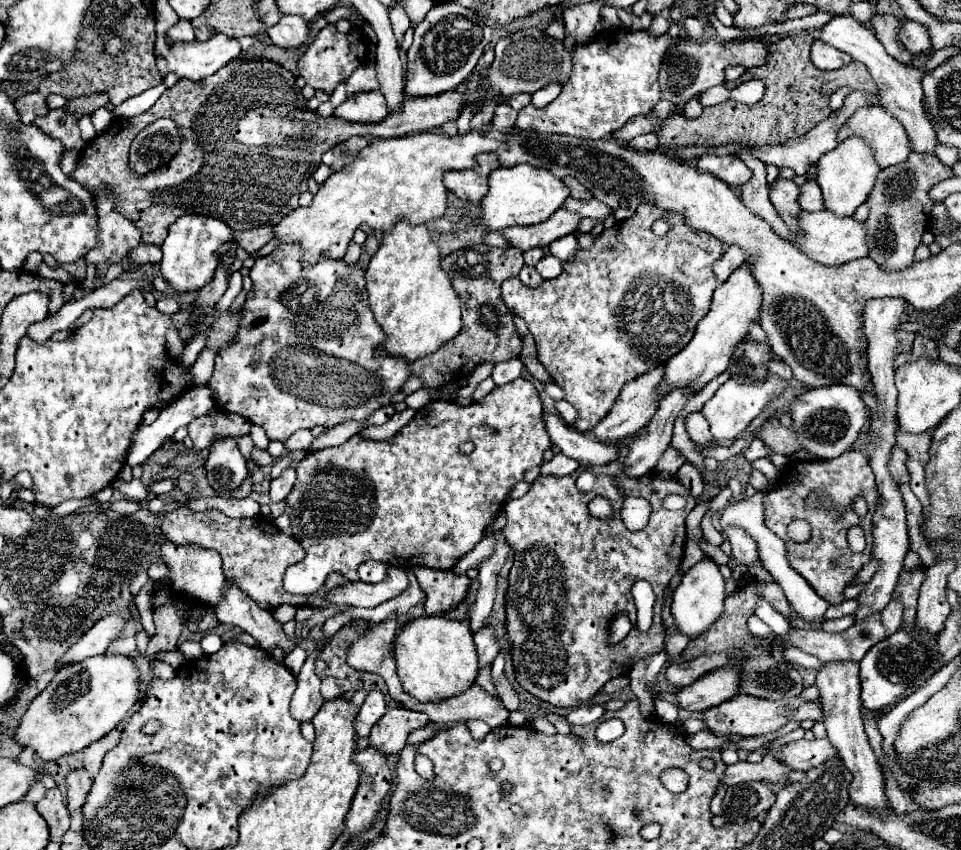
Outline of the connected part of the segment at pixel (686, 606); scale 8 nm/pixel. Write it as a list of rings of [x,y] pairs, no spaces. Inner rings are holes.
[[[702,558],[682,576],[680,586],[674,590],[672,614],[676,618],[676,626],[690,638],[700,636],[720,618],[724,610],[724,598],[726,598],[726,592],[724,592],[724,578],[720,574],[720,568],[714,564],[714,560]]]

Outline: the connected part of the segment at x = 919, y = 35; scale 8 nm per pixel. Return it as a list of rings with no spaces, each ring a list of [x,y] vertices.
[[[910,20],[906,24],[902,24],[902,28],[898,32],[898,40],[912,54],[920,54],[920,52],[924,52],[930,46],[930,36],[928,36],[926,26],[910,22]]]

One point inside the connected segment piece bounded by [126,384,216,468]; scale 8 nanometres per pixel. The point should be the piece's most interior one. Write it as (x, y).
(197, 401)

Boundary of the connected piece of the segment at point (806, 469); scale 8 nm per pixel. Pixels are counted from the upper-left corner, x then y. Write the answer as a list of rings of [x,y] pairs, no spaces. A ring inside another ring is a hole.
[[[848,450],[832,460],[796,460],[786,466],[778,476],[778,486],[764,496],[764,520],[766,526],[786,540],[786,554],[790,566],[830,604],[840,604],[844,588],[854,580],[856,572],[868,564],[872,554],[872,514],[878,504],[878,490],[874,482],[874,472],[868,458],[860,450]],[[810,492],[820,492],[824,504],[810,508],[806,498]],[[862,496],[868,504],[866,516],[858,516],[852,510],[852,498]],[[792,520],[808,520],[812,526],[812,538],[806,544],[794,544],[788,540],[786,528]],[[850,526],[862,526],[866,536],[866,548],[854,554],[846,542],[846,530]],[[838,562],[838,564],[832,564]]]

